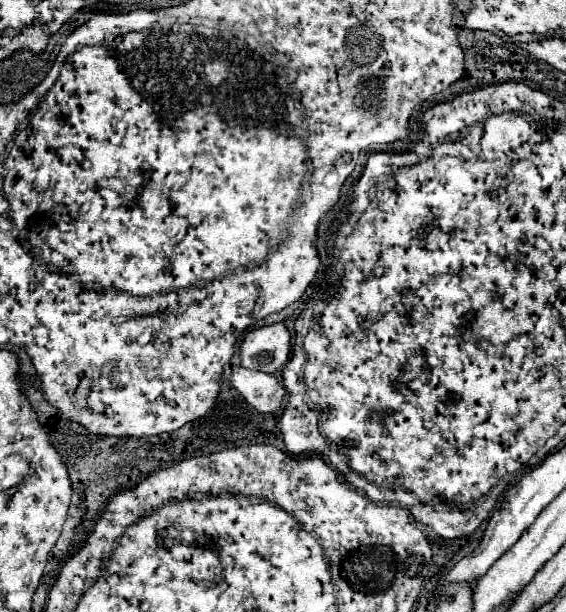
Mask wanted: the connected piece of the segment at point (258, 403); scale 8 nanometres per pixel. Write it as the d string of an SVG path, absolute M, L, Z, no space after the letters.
M235 366L233 368L233 378L231 384L241 392L241 396L259 412L275 412L281 408L283 398L285 398L285 388L283 384L267 372L259 370L249 370Z

